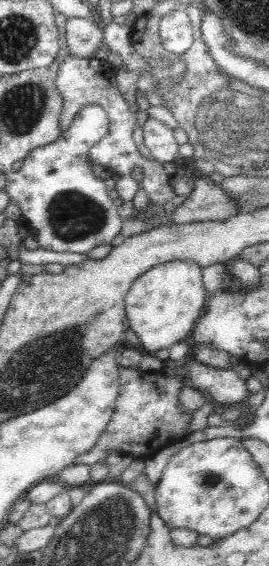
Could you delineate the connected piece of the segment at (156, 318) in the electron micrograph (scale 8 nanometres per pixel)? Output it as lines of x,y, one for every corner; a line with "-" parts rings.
171,260
143,272
131,283
124,305
129,328
139,335
143,343
141,349
151,353
169,349
174,343
191,336
196,320
203,315
203,305
207,299
203,278
207,274
195,260

